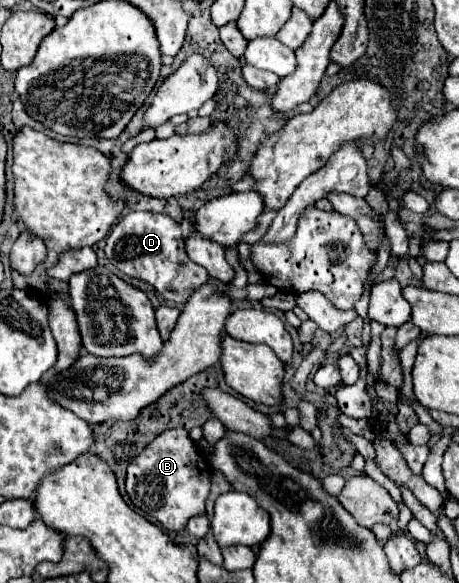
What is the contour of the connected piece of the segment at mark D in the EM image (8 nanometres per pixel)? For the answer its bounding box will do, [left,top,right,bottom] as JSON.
[105,211,209,303]

